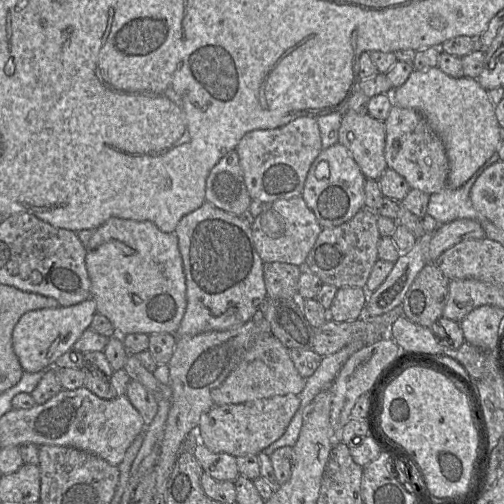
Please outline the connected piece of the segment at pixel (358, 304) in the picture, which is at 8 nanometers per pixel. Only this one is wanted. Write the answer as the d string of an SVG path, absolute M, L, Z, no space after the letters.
M339 288L328 310L329 319L335 322L346 322L359 319L364 315L364 307L368 294L365 288Z

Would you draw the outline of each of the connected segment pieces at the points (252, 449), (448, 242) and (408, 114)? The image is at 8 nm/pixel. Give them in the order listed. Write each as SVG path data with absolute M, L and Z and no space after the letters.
M295 394L213 406L201 417L196 433L199 442L211 452L227 453L235 457L258 455L284 434L299 406L300 398Z
M458 219L439 225L432 233L427 263L435 262L447 249L462 241L483 238L486 238L484 229L477 221L471 219Z
M393 104L384 124L387 167L405 178L411 189L431 195L447 187L449 160L446 148L425 117L416 110Z

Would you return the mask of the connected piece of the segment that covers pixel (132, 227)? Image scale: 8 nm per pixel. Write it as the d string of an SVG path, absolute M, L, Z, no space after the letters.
M114 217L93 230L85 251L85 264L90 279L90 298L96 303L96 312L111 322L116 335L175 334L186 309L186 283L178 239L174 232L164 233L150 221Z

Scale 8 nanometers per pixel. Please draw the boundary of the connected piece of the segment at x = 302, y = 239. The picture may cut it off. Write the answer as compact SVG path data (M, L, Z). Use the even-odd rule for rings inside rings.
M301 196L263 203L261 213L255 217L251 225L255 249L264 263L293 264L301 267L301 271L321 229L314 213Z

